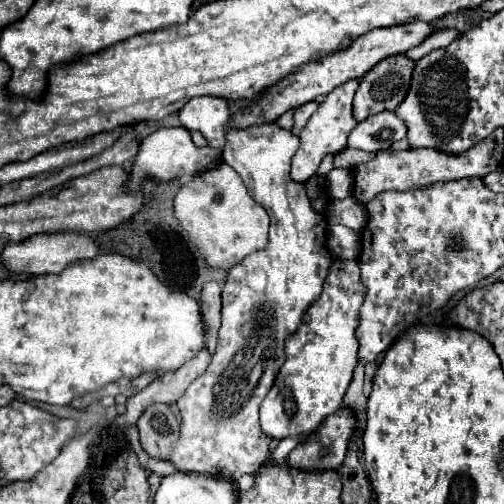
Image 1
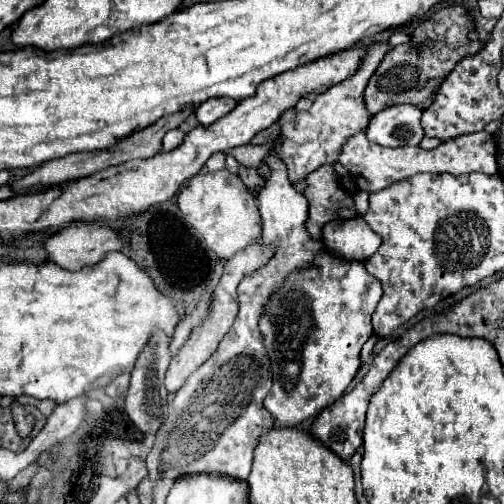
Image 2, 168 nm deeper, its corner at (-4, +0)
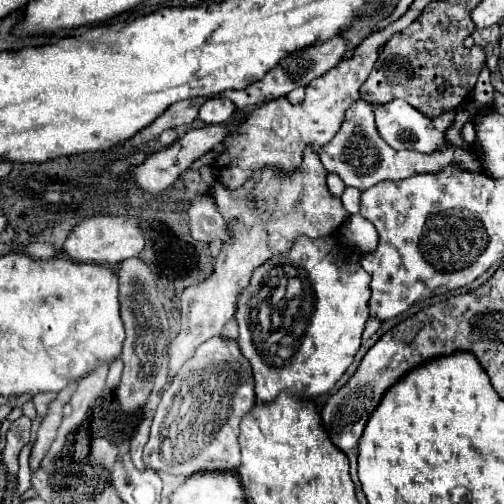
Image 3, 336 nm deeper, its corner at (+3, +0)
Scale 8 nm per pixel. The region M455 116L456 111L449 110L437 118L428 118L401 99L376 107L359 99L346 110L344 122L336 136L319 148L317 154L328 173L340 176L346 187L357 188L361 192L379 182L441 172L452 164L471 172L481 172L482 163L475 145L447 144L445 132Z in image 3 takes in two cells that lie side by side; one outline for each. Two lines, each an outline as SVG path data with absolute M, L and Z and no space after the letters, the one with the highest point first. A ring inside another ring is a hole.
M359 99L346 110L344 122L332 141L318 149L318 156L324 169L334 173L344 181L346 187L357 188L365 192L379 182L391 180L405 180L411 176L424 173L441 172L448 165L458 165L471 172L483 171L479 153L475 145L454 146L447 144L438 148L438 151L426 153L414 150L393 150L379 135L375 126L375 107L368 101Z
M394 99L391 102L376 106L374 110L375 126L382 140L393 150L414 150L426 153L438 151L438 148L447 145L445 132L454 122L455 110L449 110L437 118L428 118L416 108L409 106L405 100Z

